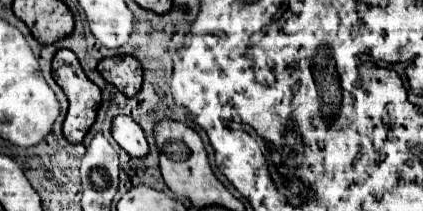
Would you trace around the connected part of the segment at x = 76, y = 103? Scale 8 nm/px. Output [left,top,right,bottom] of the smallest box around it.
[53,49,101,143]

